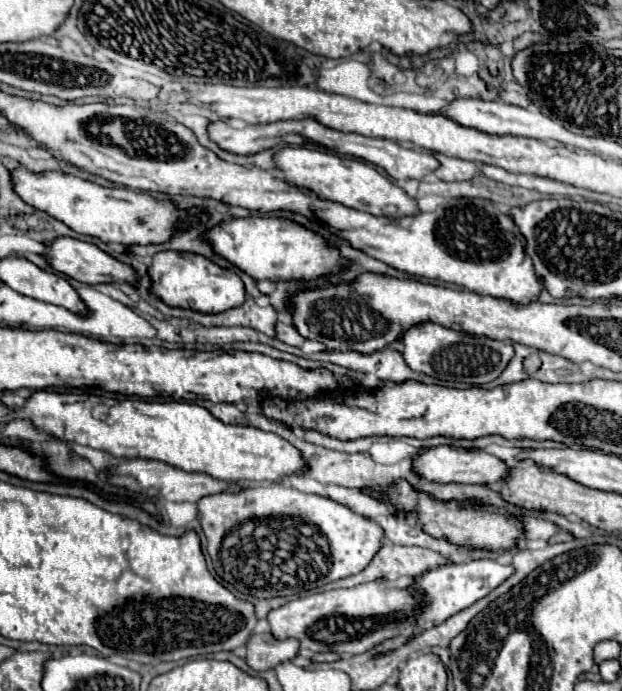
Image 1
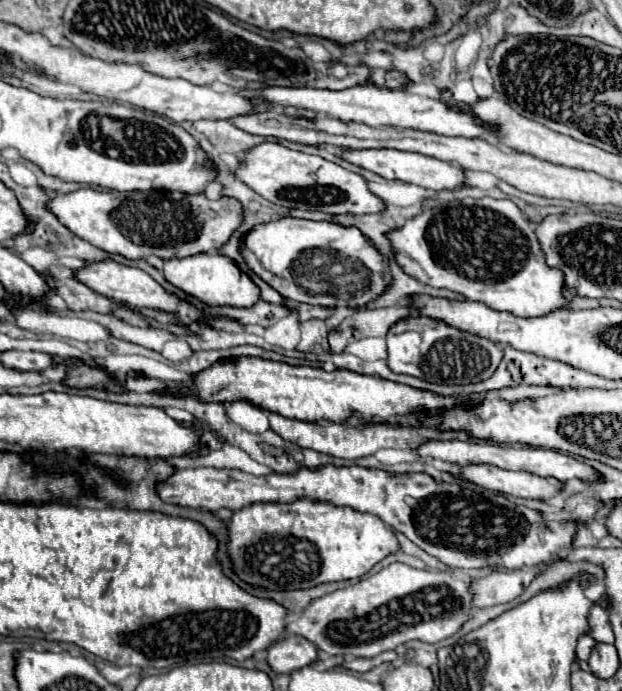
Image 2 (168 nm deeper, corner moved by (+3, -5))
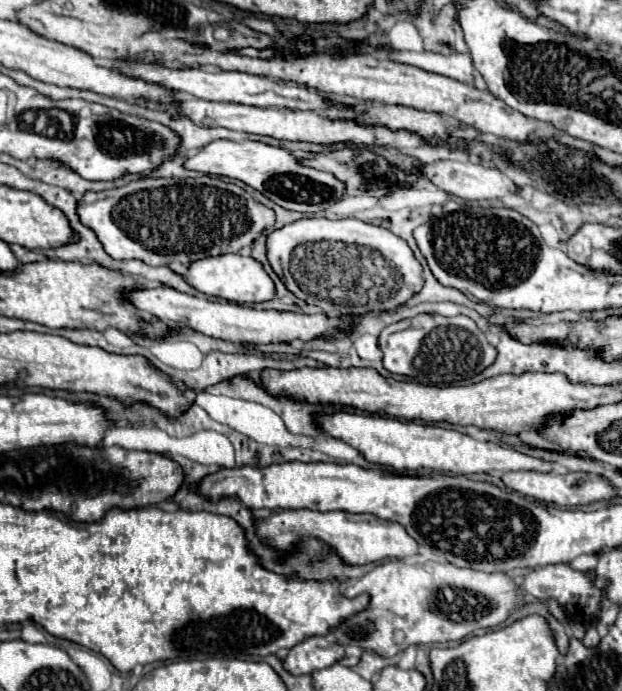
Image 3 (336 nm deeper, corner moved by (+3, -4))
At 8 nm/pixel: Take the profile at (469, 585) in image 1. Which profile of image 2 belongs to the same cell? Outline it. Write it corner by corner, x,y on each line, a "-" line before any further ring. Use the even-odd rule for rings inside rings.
493,570
491,574
473,580
469,586
469,592
473,596
473,608
495,606
517,598
523,588
535,578
535,574
535,570

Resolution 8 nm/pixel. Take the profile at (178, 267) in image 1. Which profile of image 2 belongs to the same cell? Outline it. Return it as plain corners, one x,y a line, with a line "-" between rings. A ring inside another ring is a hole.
197,254
187,258
173,258
163,262
163,272
167,282
183,290
185,294
205,302
207,306
235,306
249,308
259,300
259,288
251,282
247,274
243,274
233,260
219,254

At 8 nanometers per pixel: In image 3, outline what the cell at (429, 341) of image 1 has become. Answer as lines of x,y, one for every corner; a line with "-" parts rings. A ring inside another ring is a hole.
417,315
387,325
379,333
379,349
383,351
383,367
387,371
415,377
419,383
429,381
433,385
453,385
469,379
489,367
497,357
497,349
487,343
483,331
465,315

